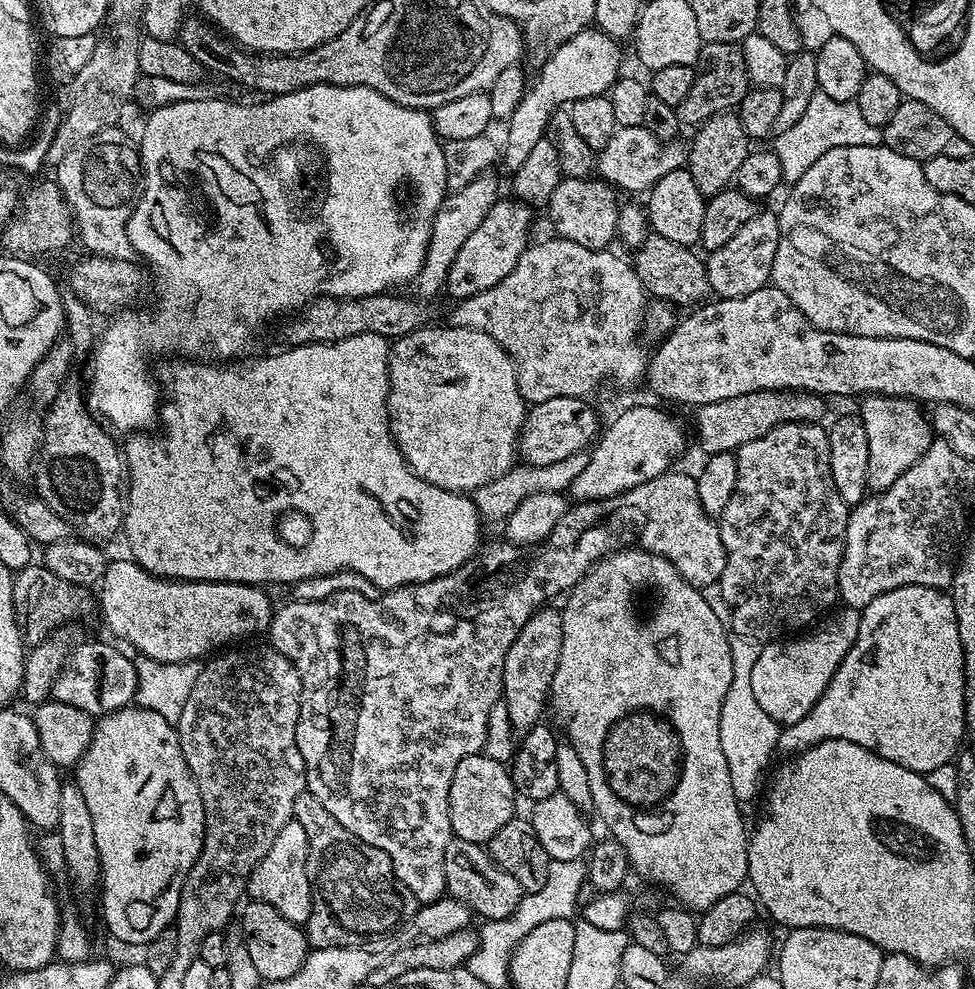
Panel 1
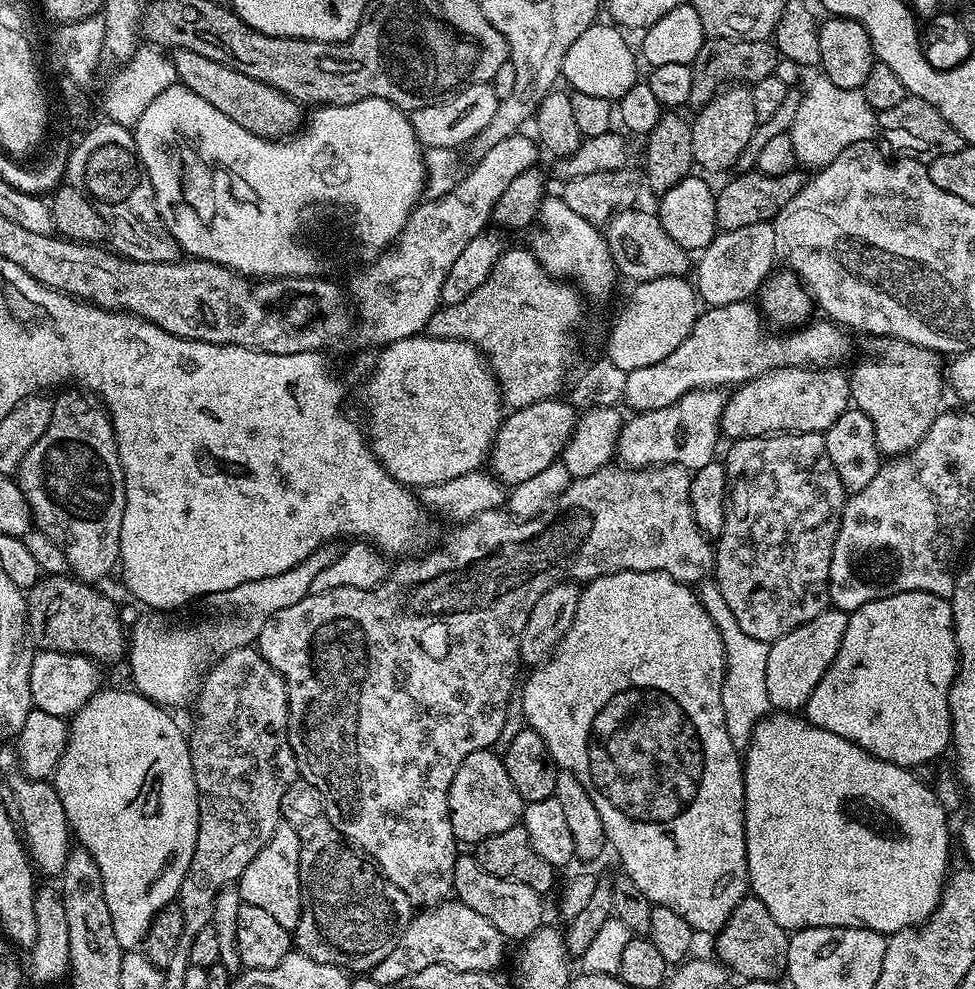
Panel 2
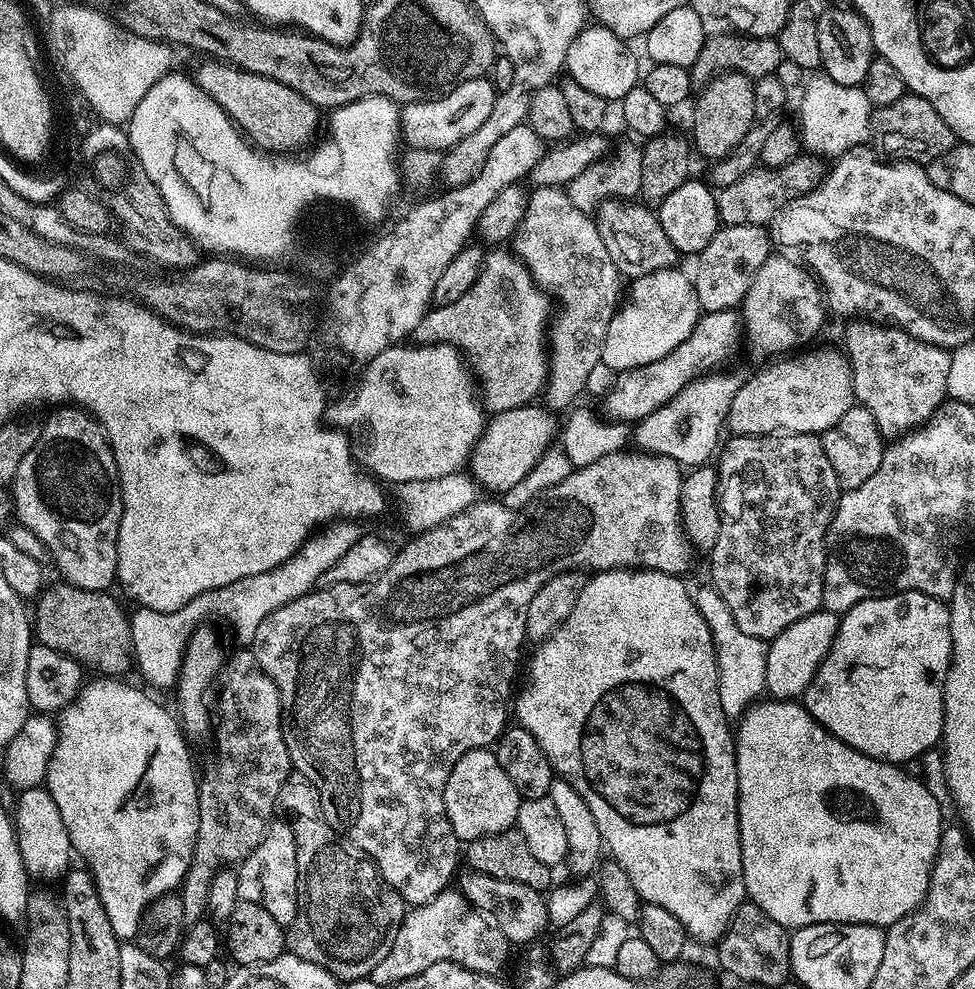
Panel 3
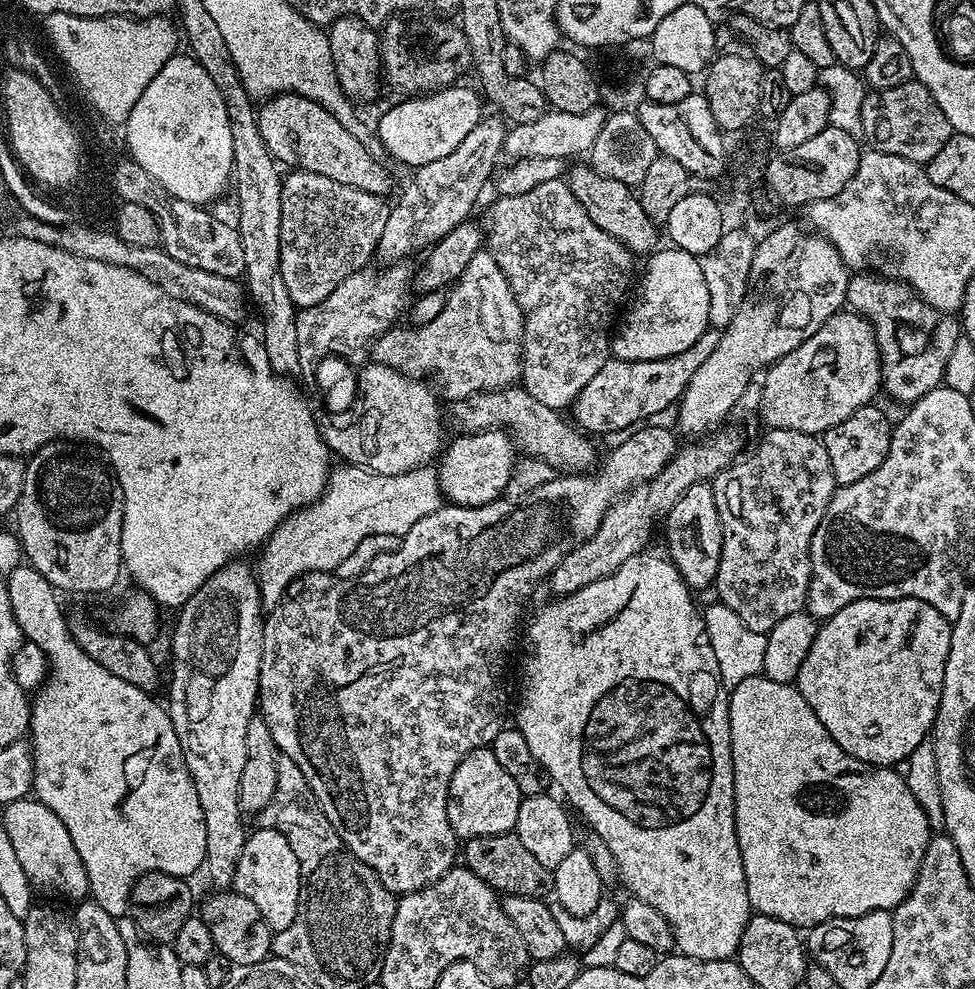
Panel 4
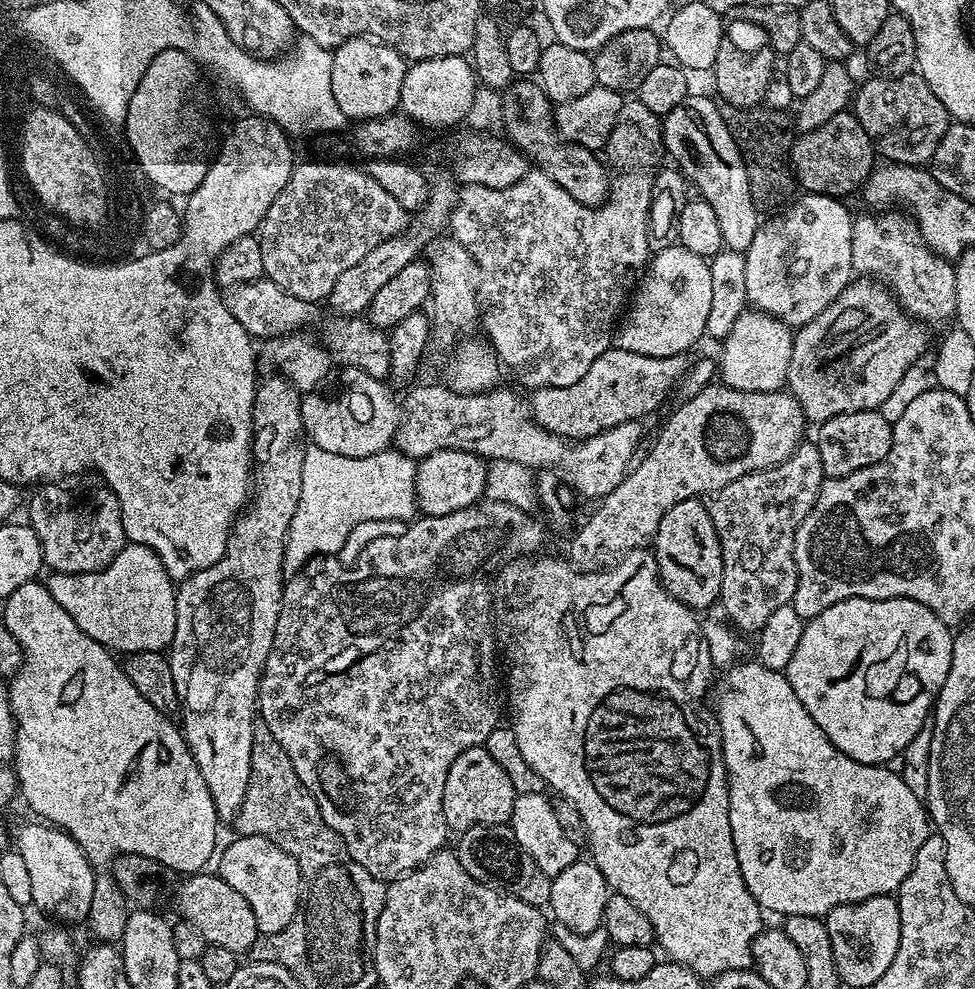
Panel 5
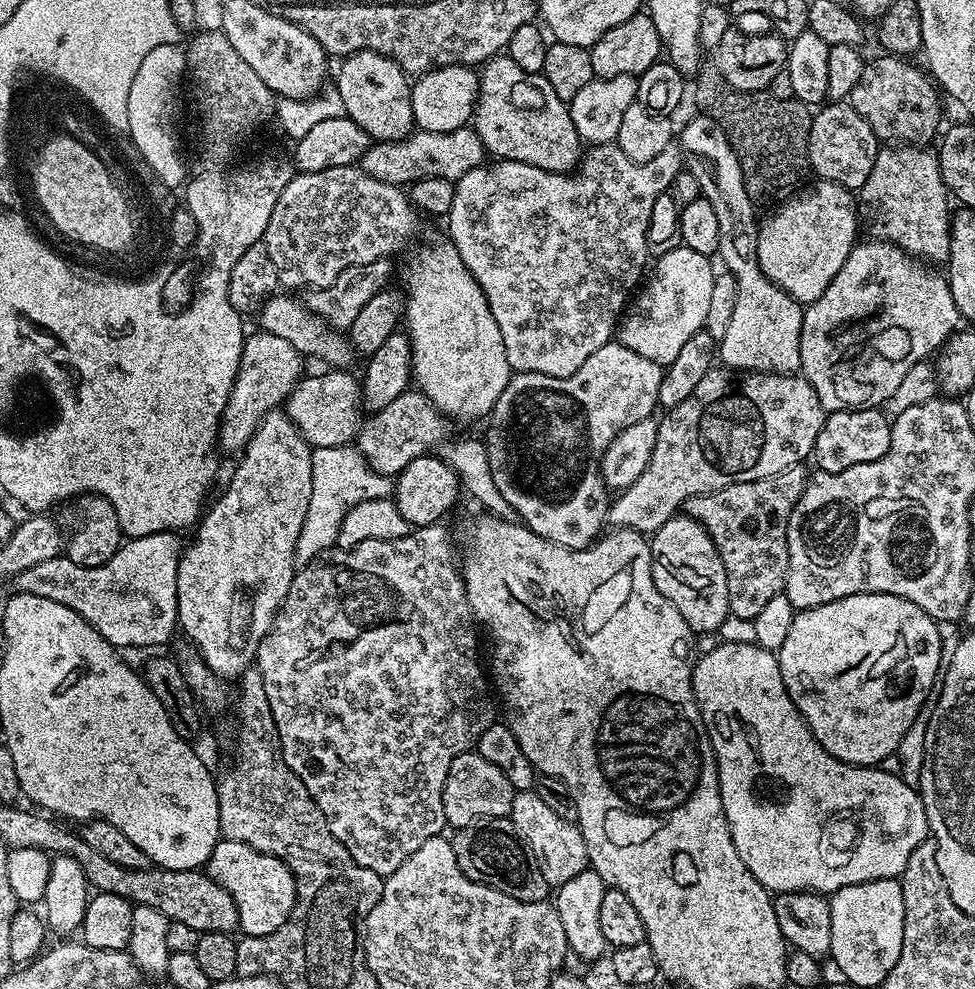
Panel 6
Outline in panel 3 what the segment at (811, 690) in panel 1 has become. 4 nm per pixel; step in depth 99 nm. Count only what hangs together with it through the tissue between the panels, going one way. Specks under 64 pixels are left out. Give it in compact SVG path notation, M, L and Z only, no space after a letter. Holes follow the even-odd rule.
M821 610L814 614L806 614L806 618L798 618L798 622L794 622L794 626L786 626L786 630L782 630L782 634L778 634L770 641L766 654L764 687L771 699L795 701L797 698L803 697L822 658L826 658L826 654L830 650L830 646L838 634L839 625L840 616L837 613Z

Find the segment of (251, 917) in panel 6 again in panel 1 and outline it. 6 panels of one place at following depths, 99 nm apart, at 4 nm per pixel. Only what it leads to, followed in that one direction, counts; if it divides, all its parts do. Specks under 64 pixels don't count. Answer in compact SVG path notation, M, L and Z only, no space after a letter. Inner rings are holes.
M290 819L282 830L278 830L278 838L274 838L274 846L266 850L262 862L250 874L247 895L252 900L262 902L266 906L274 906L282 918L304 926L312 913L312 884L308 880L308 843L306 830L298 826L296 820Z

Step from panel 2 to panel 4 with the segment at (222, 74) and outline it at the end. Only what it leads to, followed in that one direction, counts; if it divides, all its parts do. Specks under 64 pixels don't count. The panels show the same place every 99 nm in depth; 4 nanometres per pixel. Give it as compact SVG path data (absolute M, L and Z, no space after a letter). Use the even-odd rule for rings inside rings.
M296 92L275 95L259 105L256 125L269 154L281 165L289 164L288 168L292 170L326 175L335 182L369 191L376 196L388 196L387 192L392 188L392 172L387 168L388 164L374 159L366 147L334 118L334 114L317 101Z

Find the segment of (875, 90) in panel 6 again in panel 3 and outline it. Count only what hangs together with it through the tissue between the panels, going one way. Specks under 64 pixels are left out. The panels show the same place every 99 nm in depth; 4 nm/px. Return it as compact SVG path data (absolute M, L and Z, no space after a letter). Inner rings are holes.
M905 94L890 105L882 105L873 111L871 139L877 140L875 143L881 153L889 152L889 157L913 162L927 162L938 158L957 143L950 126L942 122L942 114L938 114L938 110L934 110L934 106L930 106L926 98L911 94Z

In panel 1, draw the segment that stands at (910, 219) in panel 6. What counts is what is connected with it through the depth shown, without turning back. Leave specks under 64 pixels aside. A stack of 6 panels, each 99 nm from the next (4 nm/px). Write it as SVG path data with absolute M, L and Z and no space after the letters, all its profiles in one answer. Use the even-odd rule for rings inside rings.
M867 395L859 401L858 415L862 426L866 426L866 442L870 442L870 466L868 486L873 493L886 490L894 484L926 450L930 450L934 439L929 421L920 413L917 401L902 396Z

